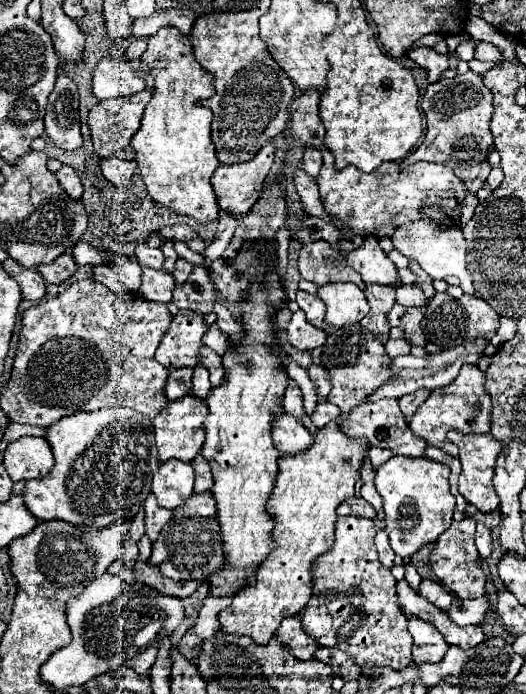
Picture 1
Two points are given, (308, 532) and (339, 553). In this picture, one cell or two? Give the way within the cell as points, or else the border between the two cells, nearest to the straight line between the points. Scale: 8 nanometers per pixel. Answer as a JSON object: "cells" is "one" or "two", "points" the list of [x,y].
{"cells":"two","points":[[297,615],[312,597],[315,561],[334,545],[336,522],[339,517]]}

